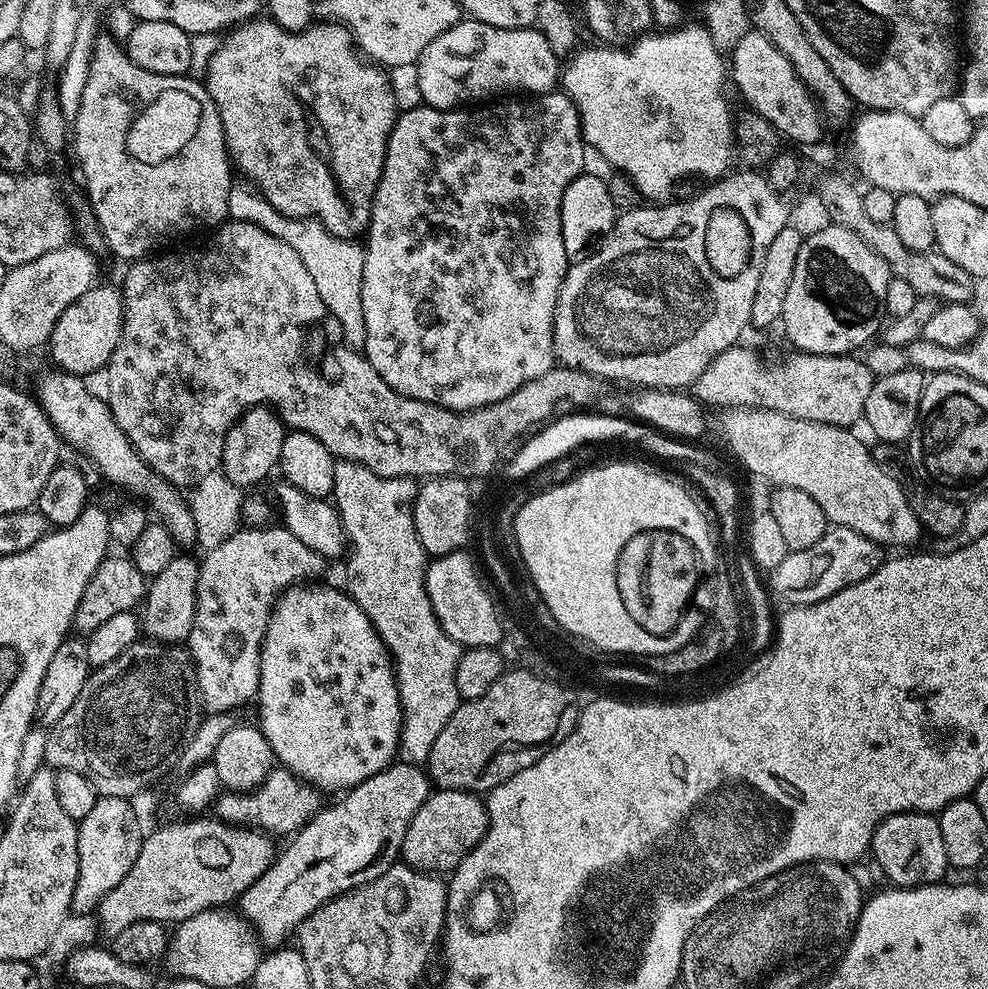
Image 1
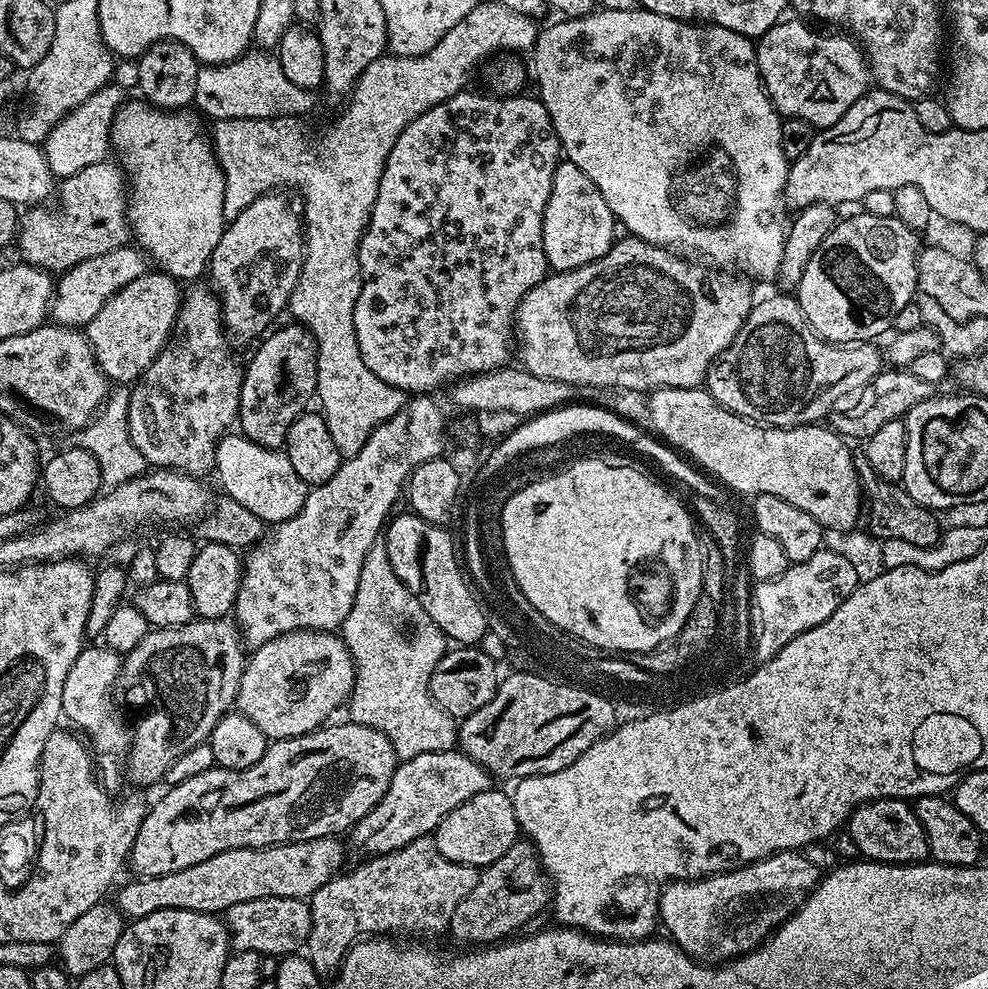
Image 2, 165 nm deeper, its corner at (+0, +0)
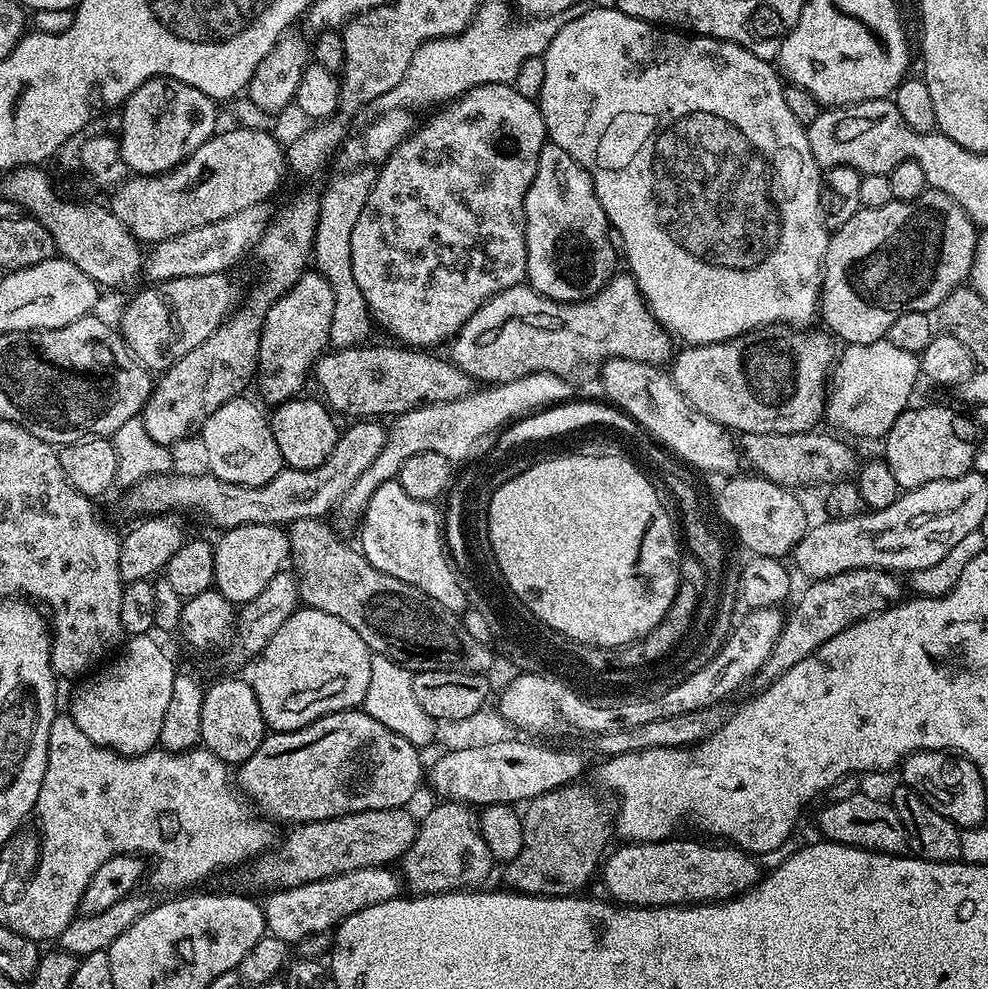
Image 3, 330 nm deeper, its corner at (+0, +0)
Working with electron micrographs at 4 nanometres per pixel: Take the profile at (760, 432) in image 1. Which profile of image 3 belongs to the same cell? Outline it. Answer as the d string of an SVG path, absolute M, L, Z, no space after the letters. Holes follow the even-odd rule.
M614 358L600 367L598 384L604 387L609 405L636 421L644 432L648 431L653 436L652 440L657 445L681 456L686 463L704 472L732 472L742 464L733 433L725 430L718 422L706 418L706 414L694 410L694 406L682 398L671 375L663 367L634 362L630 358Z

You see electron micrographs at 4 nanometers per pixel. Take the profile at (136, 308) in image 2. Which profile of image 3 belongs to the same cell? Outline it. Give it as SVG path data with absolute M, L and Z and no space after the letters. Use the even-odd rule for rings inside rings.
M222 272L202 274L194 278L161 280L148 286L152 288L142 289L125 306L124 313L120 316L118 331L124 338L124 345L130 349L139 364L144 365L153 373L163 373L174 362L178 362L178 358L190 354L190 350L194 350L194 346L206 342L206 338L210 338L210 334L214 334L214 330L218 330L218 326L222 326L224 319L232 313L233 308L237 307L236 288L232 285L230 277L231 275Z

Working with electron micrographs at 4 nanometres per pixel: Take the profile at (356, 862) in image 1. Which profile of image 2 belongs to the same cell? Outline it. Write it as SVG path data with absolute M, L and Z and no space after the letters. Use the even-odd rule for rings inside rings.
M459 750L418 754L418 758L413 760L401 760L378 806L374 806L374 810L370 810L370 814L350 830L352 844L356 848L369 848L372 854L398 850L418 838L435 833L450 810L462 806L462 802L474 794L489 791L488 783L488 771Z

